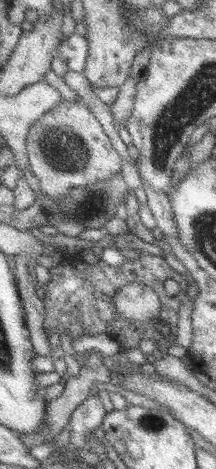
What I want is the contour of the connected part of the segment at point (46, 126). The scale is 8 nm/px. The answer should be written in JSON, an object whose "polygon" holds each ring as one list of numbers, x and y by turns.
{"polygon":[[78,101,58,102,32,122,25,138,25,153,29,170,38,180,39,196,48,196,54,202,62,198,68,188,108,180,120,171,121,158,102,132,96,116]]}

